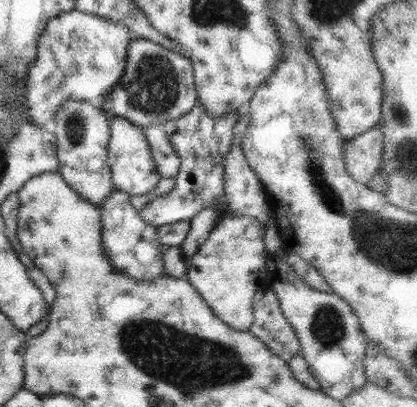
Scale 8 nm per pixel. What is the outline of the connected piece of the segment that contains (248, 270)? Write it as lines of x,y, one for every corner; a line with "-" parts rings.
235,216
224,218
213,227
209,237
202,243
192,259
188,261
186,278
193,284
193,287
205,303
209,305
213,313
221,321
229,324
229,327
237,331
245,331
254,322
253,298
255,294
266,287
269,267
267,266
267,251
263,240
265,226
259,220
249,216

